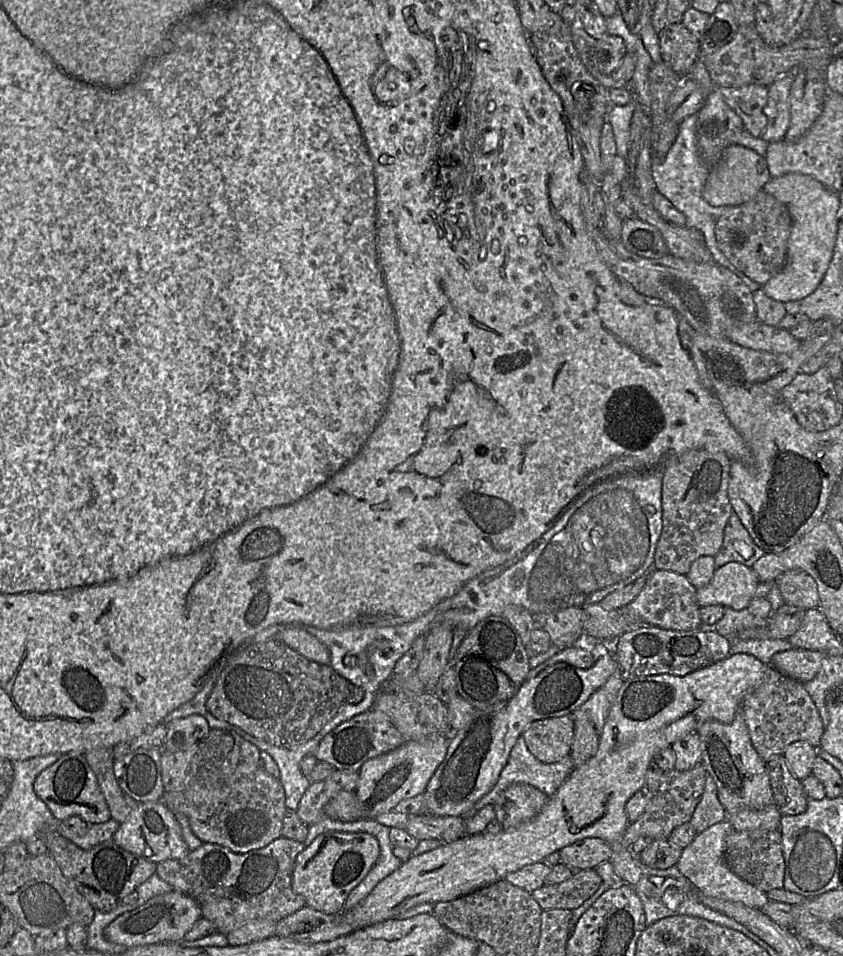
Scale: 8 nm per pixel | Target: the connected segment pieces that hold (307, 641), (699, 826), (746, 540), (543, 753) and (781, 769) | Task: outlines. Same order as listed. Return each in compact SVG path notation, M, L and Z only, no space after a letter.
M289 625L280 628L278 639L289 648L319 664L330 665L328 648L303 626Z
M706 774L702 797L689 821L696 835L726 819L726 810L718 799L717 787L710 774Z
M732 510L724 528L722 546L714 556L716 568L730 562L752 567L764 555L764 551L754 543L738 515Z
M572 715L535 720L522 737L528 750L543 763L561 761L571 753L574 737Z
M784 755L772 756L766 761L774 804L782 815L798 815L807 809L808 797L791 772Z

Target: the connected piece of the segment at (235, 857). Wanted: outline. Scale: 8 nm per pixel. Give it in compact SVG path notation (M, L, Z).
M282 836L273 840L267 846L252 850L248 853L235 853L232 852L230 849L220 846L218 844L203 843L197 849L189 851L189 853L183 858L165 860L158 863L155 873L159 876L160 879L171 885L174 891L180 892L186 896L193 898L200 907L202 918L211 921L215 925L217 932L227 935L231 931L241 927L242 925L252 920L268 919L273 921L280 921L283 918L297 912L298 910L306 906L304 898L301 895L296 894L291 886L291 875L296 857L304 848L305 845L303 844L303 842L299 842Z

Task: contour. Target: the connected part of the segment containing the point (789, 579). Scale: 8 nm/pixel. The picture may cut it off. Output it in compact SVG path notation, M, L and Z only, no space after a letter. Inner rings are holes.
M794 569L779 575L776 585L786 604L809 610L819 607L819 595L815 580L805 571Z

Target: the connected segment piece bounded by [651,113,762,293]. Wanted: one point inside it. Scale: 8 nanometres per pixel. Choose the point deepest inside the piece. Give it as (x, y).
(680, 175)

